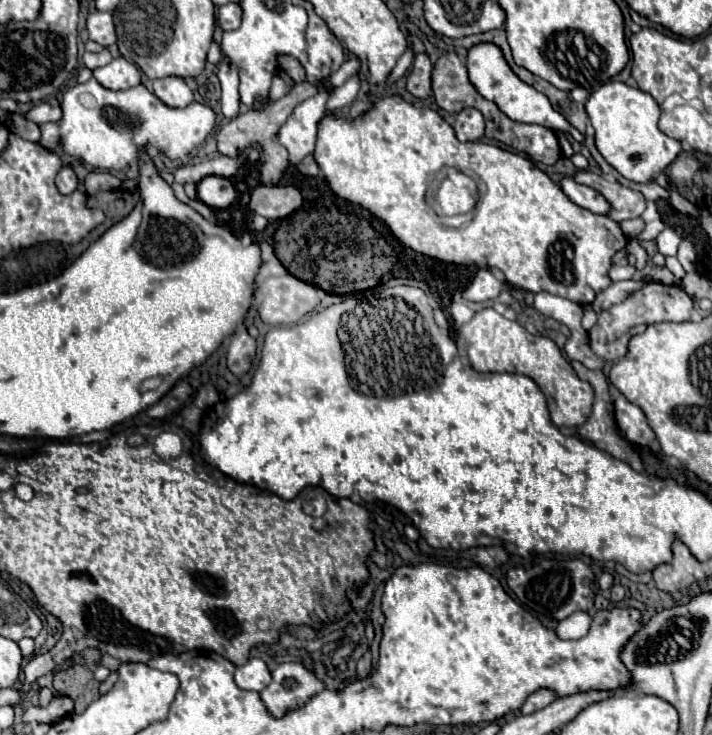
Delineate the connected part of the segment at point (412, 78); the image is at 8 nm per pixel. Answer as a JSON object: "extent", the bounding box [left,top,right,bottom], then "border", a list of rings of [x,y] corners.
{"extent":[407,54,433,100],"border":[[[417,54],[411,66],[411,72],[407,74],[407,92],[417,100],[427,100],[431,96],[431,72],[433,64],[429,62],[427,54]]]}

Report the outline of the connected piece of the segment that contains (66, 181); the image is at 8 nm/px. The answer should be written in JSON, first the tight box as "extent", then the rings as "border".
{"extent":[55,166,77,194],"border":[[[65,166],[65,168],[57,174],[55,186],[57,186],[57,190],[59,190],[61,194],[71,194],[71,192],[75,192],[75,190],[77,190],[77,176],[75,176],[75,172],[73,172],[69,166]]]}

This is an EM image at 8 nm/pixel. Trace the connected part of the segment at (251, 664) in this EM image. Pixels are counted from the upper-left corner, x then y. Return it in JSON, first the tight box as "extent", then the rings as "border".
{"extent":[235,658,271,692],"border":[[[251,658],[247,664],[237,666],[237,670],[235,670],[235,684],[243,690],[261,692],[263,688],[269,686],[269,682],[271,682],[269,668],[259,658]]]}

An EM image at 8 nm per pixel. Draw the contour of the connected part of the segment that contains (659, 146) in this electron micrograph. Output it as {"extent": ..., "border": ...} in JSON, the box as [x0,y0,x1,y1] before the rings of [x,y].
{"extent":[585,82,681,188],"border":[[[605,82],[589,96],[585,110],[595,128],[597,150],[623,178],[639,184],[655,182],[663,188],[671,188],[665,168],[677,158],[681,144],[657,128],[661,110],[649,94],[623,82]]]}

